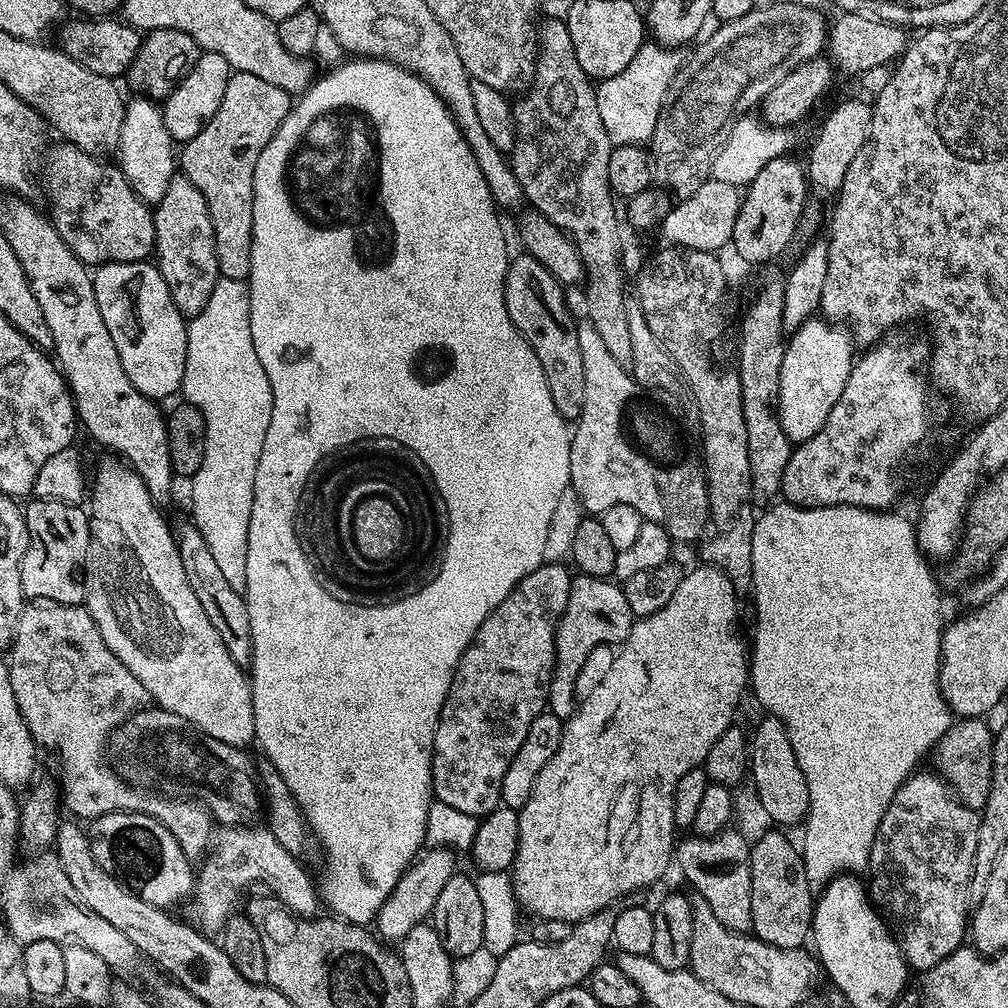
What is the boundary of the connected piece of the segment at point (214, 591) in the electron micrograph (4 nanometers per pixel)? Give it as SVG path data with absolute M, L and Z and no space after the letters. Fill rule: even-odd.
M184 518L174 524L172 537L176 539L178 558L182 558L182 570L186 570L190 590L194 590L202 610L206 610L206 618L210 618L214 630L218 630L218 635L222 637L230 658L234 658L234 662L238 665L251 665L252 635L250 634L247 599L241 593L236 592L234 586L230 586L230 582L226 582L226 577L222 575L220 567L216 565L210 546L206 546L206 538L202 538L202 530L198 530L198 526L192 523L191 519Z

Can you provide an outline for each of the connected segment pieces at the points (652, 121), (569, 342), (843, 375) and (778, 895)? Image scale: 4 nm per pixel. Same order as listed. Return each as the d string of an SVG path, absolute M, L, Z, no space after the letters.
M646 42L634 54L630 66L614 78L606 78L596 84L598 114L602 114L602 126L613 145L639 144L651 141L660 111L666 98L666 90L675 76L681 75L682 56L677 49L655 42Z
M527 254L513 255L508 261L508 273L504 279L504 297L506 310L510 314L510 322L526 338L530 350L542 362L542 370L546 374L546 386L550 386L550 398L554 398L554 406L558 406L558 414L569 422L579 420L582 414L582 398L586 394L586 377L582 371L582 349L578 347L577 317L572 317L568 309L568 300L564 297L565 289L556 276L542 264L538 258Z
M823 318L807 320L787 337L782 358L778 415L782 430L786 430L793 445L814 438L814 434L826 426L826 418L830 418L830 410L834 410L838 398L842 398L842 390L846 390L846 382L852 373L852 348L854 341L847 327Z
M783 831L764 832L750 844L752 875L752 932L762 942L779 948L804 948L812 930L814 894L806 878L801 849L783 836Z

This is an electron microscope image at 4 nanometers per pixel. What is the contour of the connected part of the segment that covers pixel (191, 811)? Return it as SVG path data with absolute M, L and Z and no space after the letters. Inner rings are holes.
M45 600L43 602L25 603L24 608L22 609L22 611L20 611L20 617L18 618L18 622L16 623L16 635L13 636L12 638L12 642L10 645L10 651L12 651L12 660L9 659L7 661L8 673L10 674L10 686L14 686L14 698L18 702L18 710L22 714L22 718L26 722L26 726L30 730L30 734L33 736L33 738L36 739L37 745L39 745L41 749L49 748L49 750L52 751L54 755L60 756L60 776L58 775L58 784L59 784L59 787L62 789L63 807L67 809L67 811L69 808L69 810L72 811L74 815L81 816L81 818L80 817L76 817L76 818L79 818L81 821L84 821L84 822L91 822L93 820L98 819L102 814L110 814L111 812L141 812L142 814L146 814L147 816L153 816L154 819L156 819L158 822L162 822L162 826L166 826L166 830L170 830L170 834L174 834L174 838L178 838L178 846L182 846L182 850L184 851L186 855L188 855L189 858L196 858L196 855L198 855L197 857L199 857L201 853L203 853L205 849L207 849L209 845L211 845L214 839L214 821L213 821L211 812L209 812L208 809L205 808L203 804L191 798L173 798L171 795L168 795L168 794L157 794L155 791L152 791L152 790L145 790L142 788L137 788L129 784L128 781L123 780L122 777L120 777L119 772L116 771L115 767L113 767L113 765L109 763L109 761L108 761L108 764L106 761L104 761L104 752L106 756L106 749L109 747L110 737L112 733L116 731L116 727L118 727L118 725L120 725L123 720L128 719L128 717L134 715L135 712L139 712L141 708L145 707L145 705L149 703L150 697L146 689L144 689L144 687L142 686L142 682L138 682L138 678L134 678L134 674L130 674L130 670L126 670L126 666L122 666L122 662L118 662L118 658L114 654L114 650L110 650L110 646L106 646L106 642L102 638L102 634L98 630L98 626L94 622L94 618L88 612L87 607L84 607L78 604L59 604L58 602L54 602L53 600Z

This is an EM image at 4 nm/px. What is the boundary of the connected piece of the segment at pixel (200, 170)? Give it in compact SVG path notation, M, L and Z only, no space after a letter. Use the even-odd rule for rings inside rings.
M233 71L226 82L226 94L222 94L222 106L194 134L194 138L183 141L178 152L178 168L198 190L202 190L202 198L206 198L206 206L210 210L210 218L214 222L214 238L216 239L216 257L220 267L220 275L235 280L247 281L252 269L252 223L254 222L254 166L258 162L258 154L274 138L278 126L291 110L294 100L282 86L273 86L262 78L254 78L254 74Z

